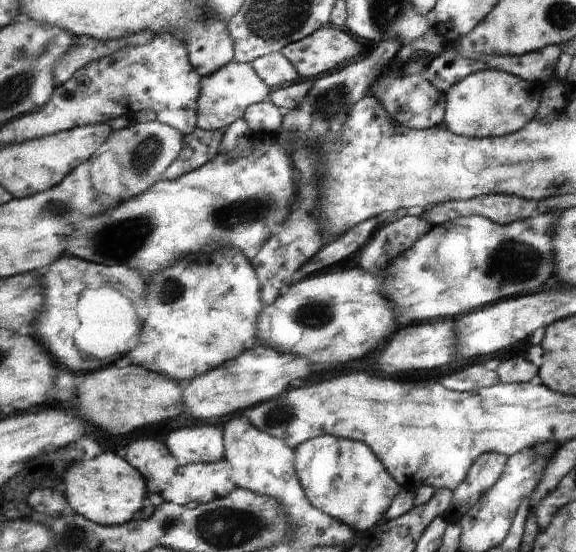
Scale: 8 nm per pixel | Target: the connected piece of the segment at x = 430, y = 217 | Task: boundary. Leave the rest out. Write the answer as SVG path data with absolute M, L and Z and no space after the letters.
M487 195L435 204L431 210L423 214L423 220L433 225L443 225L447 220L477 215L487 217L497 224L506 225L531 217L540 210L540 205L541 202L537 200L527 200L521 196Z

